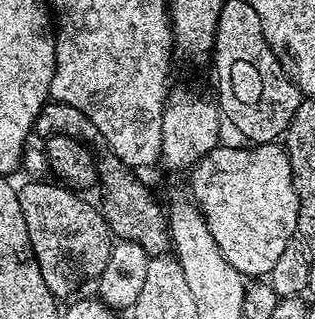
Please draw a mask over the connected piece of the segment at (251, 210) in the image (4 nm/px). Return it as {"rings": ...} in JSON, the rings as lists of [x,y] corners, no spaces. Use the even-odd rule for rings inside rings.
{"rings":[[[280,143],[255,144],[245,148],[212,148],[188,173],[189,188],[193,191],[192,199],[201,210],[201,217],[207,222],[207,230],[211,230],[211,238],[215,238],[215,246],[223,250],[223,258],[235,266],[242,276],[268,277],[275,262],[290,241],[298,235],[297,211],[299,202],[293,185],[291,162]]]}

